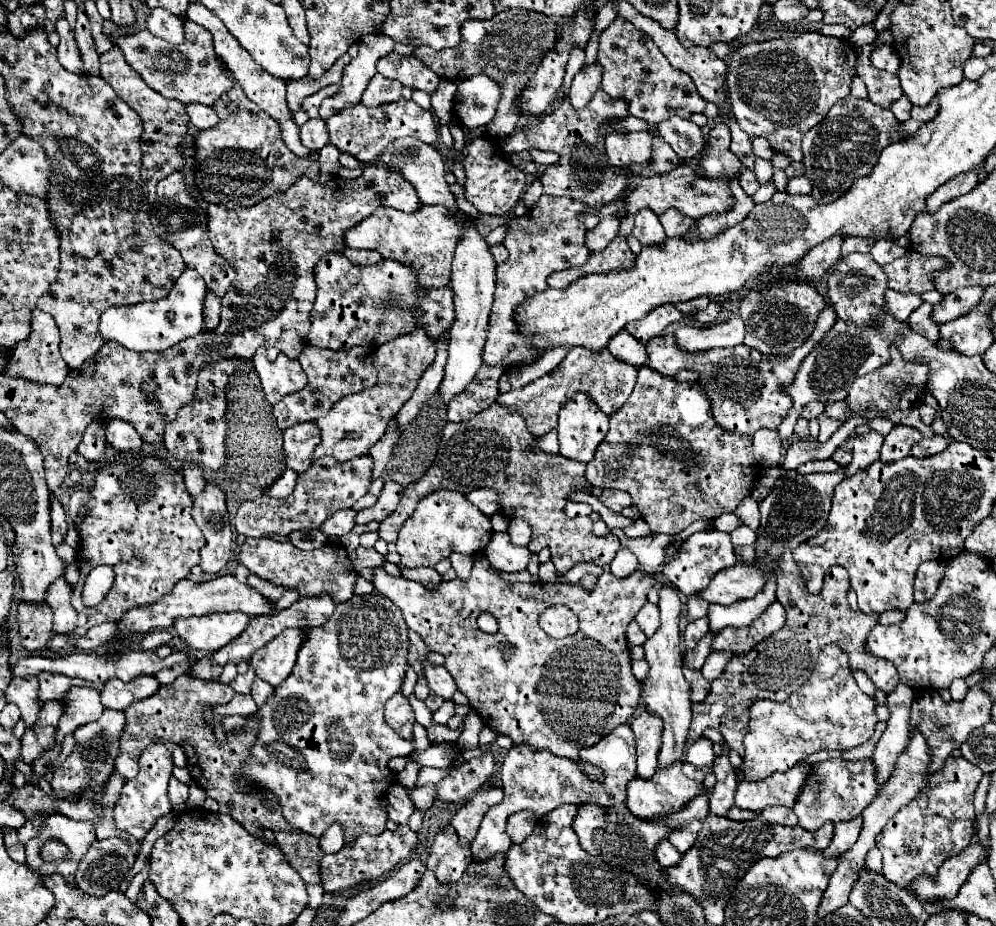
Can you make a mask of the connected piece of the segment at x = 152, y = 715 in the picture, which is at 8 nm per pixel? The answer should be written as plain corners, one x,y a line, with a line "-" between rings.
187,674
179,676
173,684
163,686
157,694
135,702
125,710
127,724
121,730
119,736
119,756
115,758
115,770
123,774
127,780
137,776
137,760
143,754
145,748
149,748
153,742
173,742
183,746
189,762
189,772
193,780
213,798
219,802
219,810
223,814
229,814
237,822
241,822
247,830
263,830
271,828
277,834
277,844
289,854
289,860
293,866
297,866
297,872
307,884
309,892
309,908
319,908
323,902
323,886
321,886
321,858
325,852
319,846
319,838
305,834
297,830
295,826
287,824
287,820
281,814
281,804
277,796
271,790
265,788
253,788
249,784
249,790
243,786
235,788
235,776
245,766
245,760
249,758
251,746
257,740
258,728
261,726
261,718
252,714
247,718
245,728
227,732
223,740
217,740
215,732
205,722
205,708
215,704
227,704
235,696
233,688
229,684
221,682
201,682
199,678
189,678

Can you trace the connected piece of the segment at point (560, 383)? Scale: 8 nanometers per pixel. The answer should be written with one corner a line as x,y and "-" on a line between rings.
575,346
575,348
571,348
571,352
563,358
563,362
555,370
529,382
523,388
499,394
497,404
501,404
505,408
513,408
515,412
519,412
525,418
529,430
535,436
539,436
539,434
545,434
557,426
557,414
559,414
561,406
575,392
589,394
593,398
593,402
597,402
597,406
601,406
601,410
605,414
617,412
627,402
627,398
631,396
631,392
635,388
637,370
639,370
637,366
627,364
619,358
613,358
613,354
609,354
609,348
593,352
589,348

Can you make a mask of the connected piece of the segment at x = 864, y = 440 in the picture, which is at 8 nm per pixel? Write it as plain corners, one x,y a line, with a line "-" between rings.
871,430
869,434
863,434
863,436
855,436
853,460
845,468
845,476
853,476
857,470
877,462
879,460
879,450
883,446
883,440
885,440
885,436
881,436
875,430

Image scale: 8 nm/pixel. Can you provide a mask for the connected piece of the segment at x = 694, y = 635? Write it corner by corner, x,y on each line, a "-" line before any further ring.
699,618
695,622
689,622
685,632
683,632
685,650
693,650
697,646
697,642
707,634
709,634
709,620
707,618

